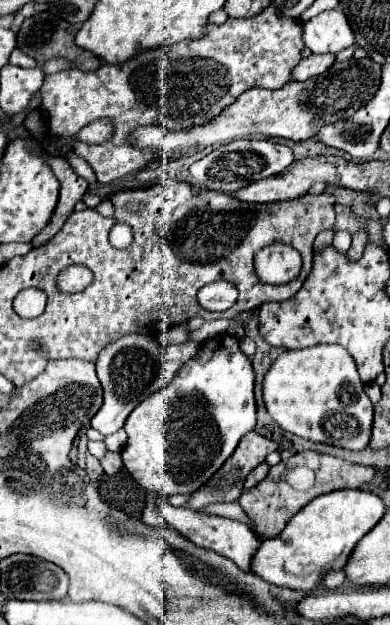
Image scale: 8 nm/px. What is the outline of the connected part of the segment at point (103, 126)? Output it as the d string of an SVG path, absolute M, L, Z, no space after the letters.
M96 121L86 125L80 133L76 133L78 141L86 141L86 143L100 143L112 137L112 123L110 121Z

